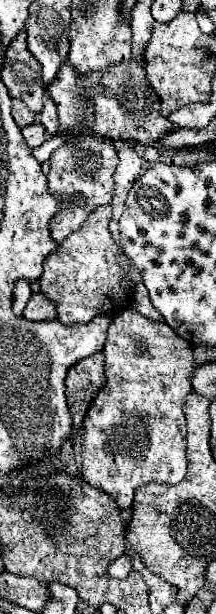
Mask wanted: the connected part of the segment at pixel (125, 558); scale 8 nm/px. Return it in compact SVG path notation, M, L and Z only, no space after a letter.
M125 552L108 566L107 572L113 570L113 572L109 572L111 578L127 578L127 574L129 574L132 569L130 554Z

